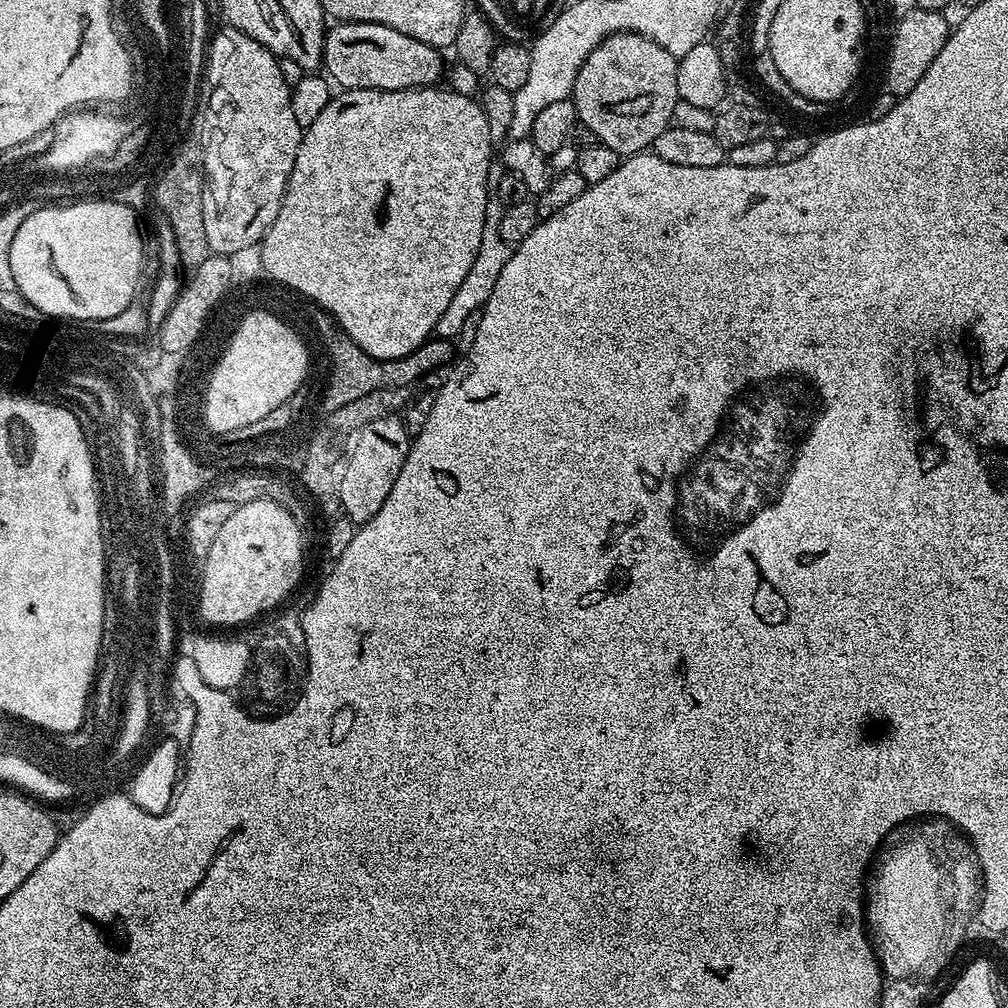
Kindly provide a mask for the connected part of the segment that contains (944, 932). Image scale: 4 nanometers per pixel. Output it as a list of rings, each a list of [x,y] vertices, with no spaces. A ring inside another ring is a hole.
[[[917,818],[907,824],[899,824],[897,828],[892,829],[892,831],[885,836],[871,876],[870,883],[866,888],[866,928],[870,933],[870,939],[874,945],[876,959],[880,962],[881,973],[889,980],[934,981],[935,976],[938,975],[948,963],[953,962],[956,953],[953,952],[952,948],[955,948],[958,953],[960,952],[960,949],[956,946],[956,940],[960,940],[960,932],[964,932],[964,924],[968,924],[968,912],[972,912],[972,908],[980,908],[980,898],[984,890],[984,871],[980,865],[978,854],[972,845],[972,841],[969,840],[955,824],[951,824],[948,820],[941,820],[939,818]]]

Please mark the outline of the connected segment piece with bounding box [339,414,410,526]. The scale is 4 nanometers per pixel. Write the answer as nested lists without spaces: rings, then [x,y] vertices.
[[[396,414],[388,420],[380,420],[380,424],[371,424],[360,435],[360,444],[352,456],[352,468],[344,475],[344,499],[339,502],[343,515],[353,524],[365,524],[382,510],[382,502],[386,502],[398,479],[398,470],[402,470],[402,462],[406,462],[409,443],[410,433],[404,428],[403,419]]]

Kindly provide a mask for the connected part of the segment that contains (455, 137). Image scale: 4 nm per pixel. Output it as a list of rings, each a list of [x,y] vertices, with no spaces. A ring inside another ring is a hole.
[[[447,86],[398,90],[349,88],[333,95],[326,110],[322,110],[322,115],[314,121],[314,126],[303,129],[298,158],[294,158],[294,170],[288,179],[278,218],[274,218],[259,245],[263,271],[272,275],[277,285],[286,289],[301,288],[341,315],[350,339],[366,354],[379,360],[393,360],[410,354],[435,333],[438,318],[442,318],[450,298],[454,298],[470,266],[474,266],[474,258],[478,258],[478,245],[482,242],[482,230],[490,210],[488,171],[492,168],[492,144],[494,137],[481,105],[473,97],[453,92]]]

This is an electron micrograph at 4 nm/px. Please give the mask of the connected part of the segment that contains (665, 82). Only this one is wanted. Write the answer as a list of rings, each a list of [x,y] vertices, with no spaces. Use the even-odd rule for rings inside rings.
[[[619,32],[606,38],[582,62],[570,99],[576,108],[576,119],[593,132],[599,143],[610,146],[622,158],[651,149],[654,138],[672,123],[674,106],[680,101],[678,94],[678,60],[658,42],[633,32]]]

